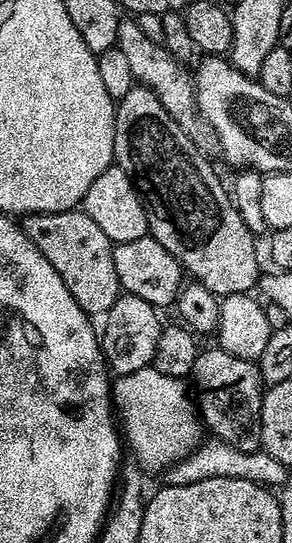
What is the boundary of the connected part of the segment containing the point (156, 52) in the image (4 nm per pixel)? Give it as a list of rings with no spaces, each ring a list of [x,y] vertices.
[[[133,17],[121,19],[118,26],[116,47],[122,50],[122,55],[128,59],[130,72],[134,74],[137,83],[154,90],[172,118],[185,126],[197,123],[195,81],[184,70],[183,66],[160,44],[154,42],[153,35],[144,34],[140,23]]]

